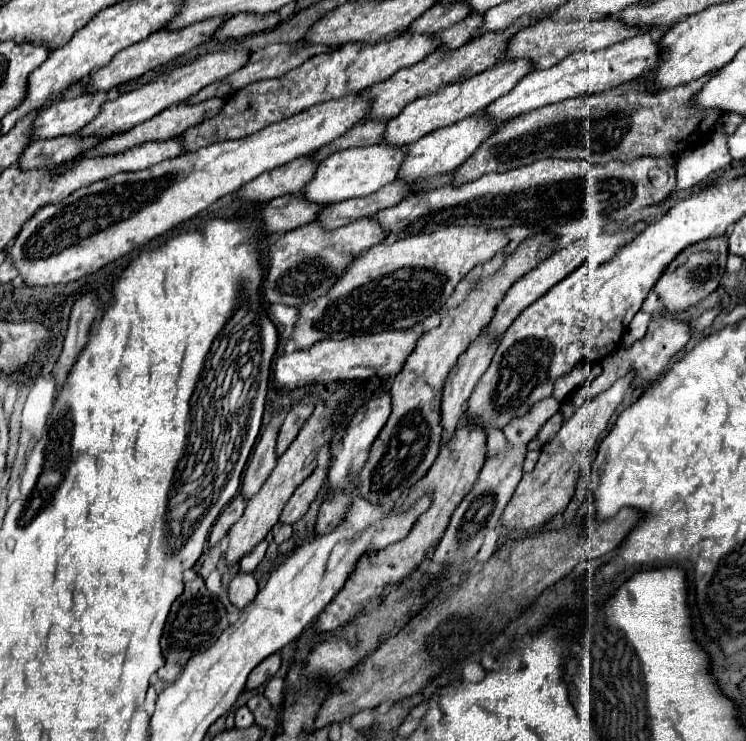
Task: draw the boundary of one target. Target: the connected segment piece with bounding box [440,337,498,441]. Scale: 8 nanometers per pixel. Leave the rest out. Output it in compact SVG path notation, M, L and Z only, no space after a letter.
M480 337L470 343L466 353L458 359L456 369L450 371L446 379L446 389L442 395L442 441L448 441L452 433L456 433L456 423L464 417L464 403L468 403L470 395L474 393L480 377L488 369L492 355L496 351L498 343L492 343L490 339Z

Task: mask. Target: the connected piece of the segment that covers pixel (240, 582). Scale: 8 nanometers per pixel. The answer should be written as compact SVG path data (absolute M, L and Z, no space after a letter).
M238 573L232 581L230 581L230 601L232 605L236 605L238 609L244 609L244 605L248 605L258 593L258 583L254 579L252 573Z

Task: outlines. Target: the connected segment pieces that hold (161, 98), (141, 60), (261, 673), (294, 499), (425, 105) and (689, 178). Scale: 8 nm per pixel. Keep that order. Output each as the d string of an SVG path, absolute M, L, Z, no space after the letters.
M244 51L208 53L202 59L190 63L186 67L174 69L174 71L162 75L160 79L156 79L156 81L136 89L136 91L130 91L130 93L124 93L124 95L120 95L120 97L116 97L112 101L106 101L102 105L100 113L88 125L84 125L78 133L88 133L88 137L110 137L110 135L116 135L116 133L122 133L122 131L130 131L138 123L148 121L150 117L162 113L164 109L168 109L172 105L178 105L180 101L186 101L188 97L196 95L202 87L228 77L230 73L240 69L246 61L248 61L248 53L244 53Z
M218 17L218 19L212 19L212 21L200 21L200 23L194 23L194 25L188 25L180 31L158 31L158 33L152 33L150 37L146 37L144 41L138 41L134 43L132 47L128 49L122 49L120 53L116 53L110 61L108 67L102 67L94 73L90 73L90 79L88 79L88 85L84 85L84 93L94 93L94 91L110 91L112 87L120 85L120 83L126 83L126 81L132 81L140 75L144 75L146 71L150 69L156 69L168 61L172 61L174 57L198 47L200 43L204 43L206 39L212 37L212 33L216 31L216 27L220 27L220 23L224 21L226 17Z
M274 653L274 655L266 657L266 659L264 659L260 665L256 665L256 669L250 673L248 683L246 683L246 689L256 689L256 687L260 687L264 681L268 681L268 677L272 677L272 675L280 669L280 663L282 663L280 653Z
M330 457L328 463L320 463L320 465L312 471L312 475L310 475L302 485L296 487L294 495L290 497L290 501L288 501L286 507L284 507L284 513L282 513L282 519L280 519L282 523L296 523L296 521L308 511L310 503L314 501L314 497L316 497L318 491L322 489L330 467L332 467L332 457Z
M518 59L518 61L504 61L502 65L494 65L492 69L484 71L484 73L478 73L478 75L466 79L466 81L458 81L458 83L448 85L440 93L416 99L414 103L404 107L398 117L388 121L384 137L382 137L384 139L382 143L388 143L392 147L406 147L406 145L418 141L420 137L428 135L430 131L436 131L440 127L446 127L446 125L452 125L452 123L458 123L458 121L466 119L466 117L472 117L480 109L484 109L488 103L492 103L494 99L510 93L510 89L528 71L532 71L528 61L522 61L522 59Z
M714 133L708 141L702 141L690 149L686 149L674 169L676 169L676 189L688 191L710 173L724 169L730 163L730 155L726 149L726 135Z

